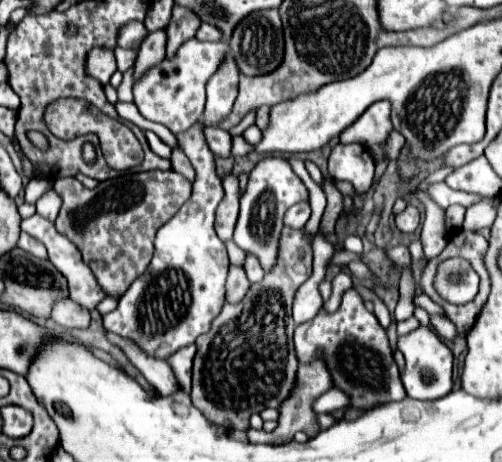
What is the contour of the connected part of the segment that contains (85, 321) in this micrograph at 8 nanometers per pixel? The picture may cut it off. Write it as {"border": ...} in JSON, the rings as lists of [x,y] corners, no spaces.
{"border":[[[70,298],[56,300],[52,304],[50,318],[64,328],[86,328],[90,324],[90,312],[80,304],[72,302]]]}

